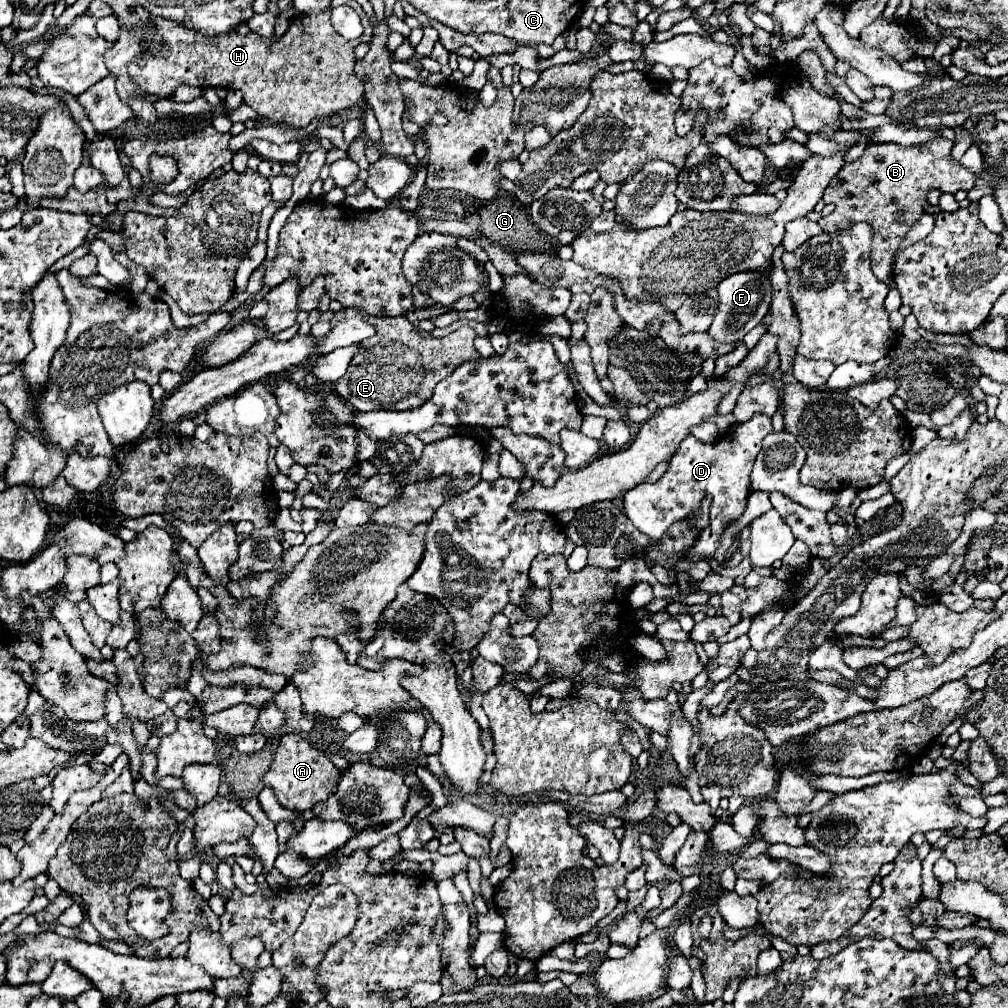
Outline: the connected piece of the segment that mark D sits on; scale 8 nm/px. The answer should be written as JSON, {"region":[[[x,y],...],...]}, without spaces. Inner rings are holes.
{"region":[[[754,415],[754,419],[738,423],[734,429],[730,429],[728,435],[722,435],[716,443],[700,443],[698,439],[688,435],[680,443],[676,455],[672,457],[668,473],[658,483],[654,485],[642,483],[630,489],[626,497],[622,497],[628,519],[652,541],[662,539],[670,523],[676,523],[678,519],[688,519],[690,513],[698,513],[702,497],[710,495],[712,497],[710,525],[700,531],[694,549],[688,551],[686,559],[688,561],[712,559],[722,531],[746,509],[746,499],[750,495],[752,465],[760,451],[760,443],[768,433],[772,433],[772,423],[768,421],[768,417]]]}

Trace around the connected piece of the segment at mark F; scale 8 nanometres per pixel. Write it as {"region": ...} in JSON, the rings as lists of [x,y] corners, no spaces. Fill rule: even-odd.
{"region":[[[744,271],[742,275],[730,275],[718,285],[718,313],[708,329],[708,335],[720,343],[736,343],[750,329],[754,329],[766,315],[772,301],[770,279],[760,271]]]}

